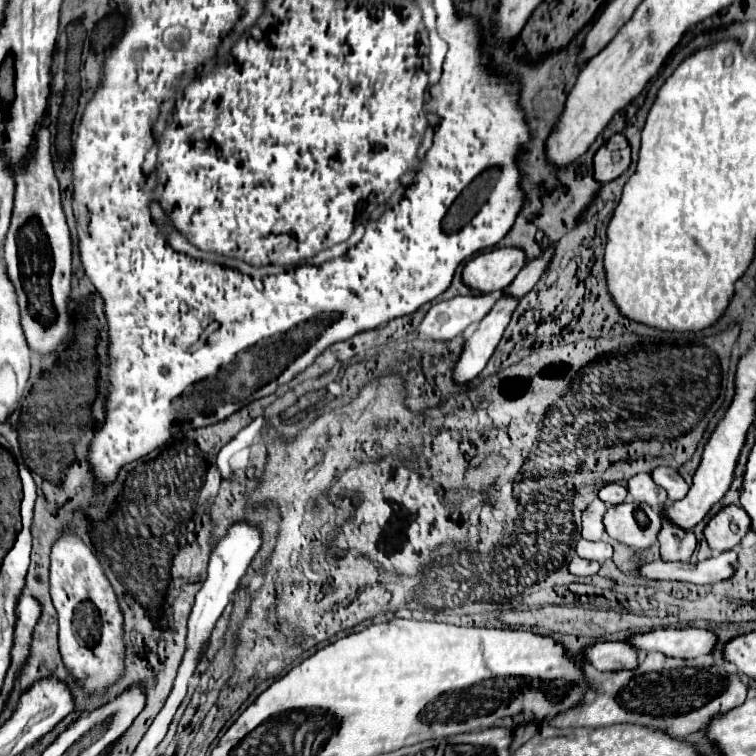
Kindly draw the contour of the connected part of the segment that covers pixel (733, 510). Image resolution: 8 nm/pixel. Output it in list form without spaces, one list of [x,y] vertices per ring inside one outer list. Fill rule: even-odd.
[[[728,505],[716,517],[710,519],[708,527],[704,529],[704,535],[710,549],[728,551],[740,543],[748,529],[750,529],[748,513],[740,505]]]

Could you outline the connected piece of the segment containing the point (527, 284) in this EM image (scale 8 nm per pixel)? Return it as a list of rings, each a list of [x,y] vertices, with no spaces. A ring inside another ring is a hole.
[[[552,247],[552,249],[546,249],[546,251],[542,253],[542,257],[530,261],[530,263],[518,273],[518,277],[502,291],[502,295],[514,297],[514,299],[522,299],[522,297],[536,285],[536,281],[542,277],[544,269],[548,267],[548,263],[550,263],[550,259],[552,259],[552,253],[554,253],[554,247]]]

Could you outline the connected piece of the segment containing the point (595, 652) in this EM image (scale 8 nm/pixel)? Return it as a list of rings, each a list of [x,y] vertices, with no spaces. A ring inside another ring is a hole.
[[[594,643],[584,647],[582,655],[598,671],[634,669],[638,665],[638,651],[628,643]]]

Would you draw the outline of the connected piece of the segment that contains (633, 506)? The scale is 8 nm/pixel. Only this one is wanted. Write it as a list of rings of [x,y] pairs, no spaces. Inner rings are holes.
[[[634,501],[612,505],[604,515],[606,533],[634,549],[648,549],[658,537],[660,523],[660,515],[650,505]]]

